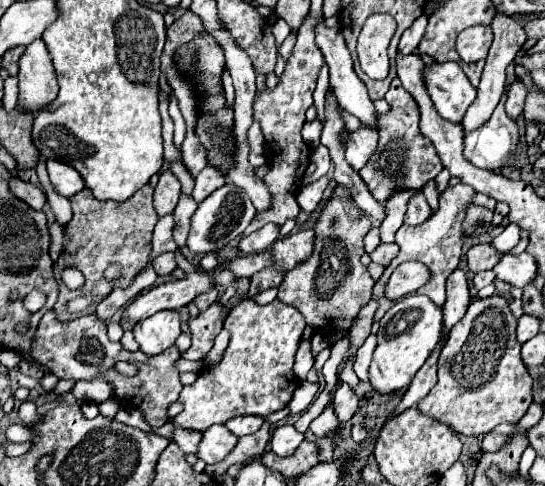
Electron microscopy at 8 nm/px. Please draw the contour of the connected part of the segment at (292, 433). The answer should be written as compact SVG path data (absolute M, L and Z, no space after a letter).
M291 424L277 426L271 434L271 450L277 456L291 456L291 452L297 450L297 446L303 442L303 434L295 430Z

